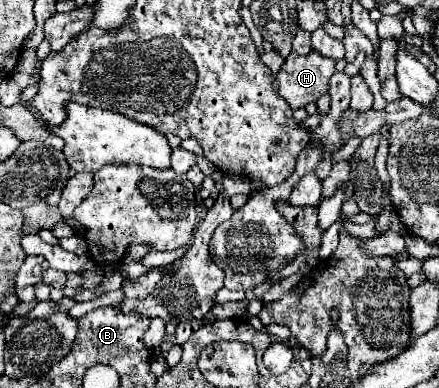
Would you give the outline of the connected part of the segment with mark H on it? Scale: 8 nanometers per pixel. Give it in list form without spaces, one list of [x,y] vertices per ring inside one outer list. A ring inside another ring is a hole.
[[[291,51],[277,75],[279,95],[289,103],[291,109],[315,103],[321,95],[327,93],[329,79],[333,73],[333,59],[321,57],[315,51],[307,57],[301,57]]]

